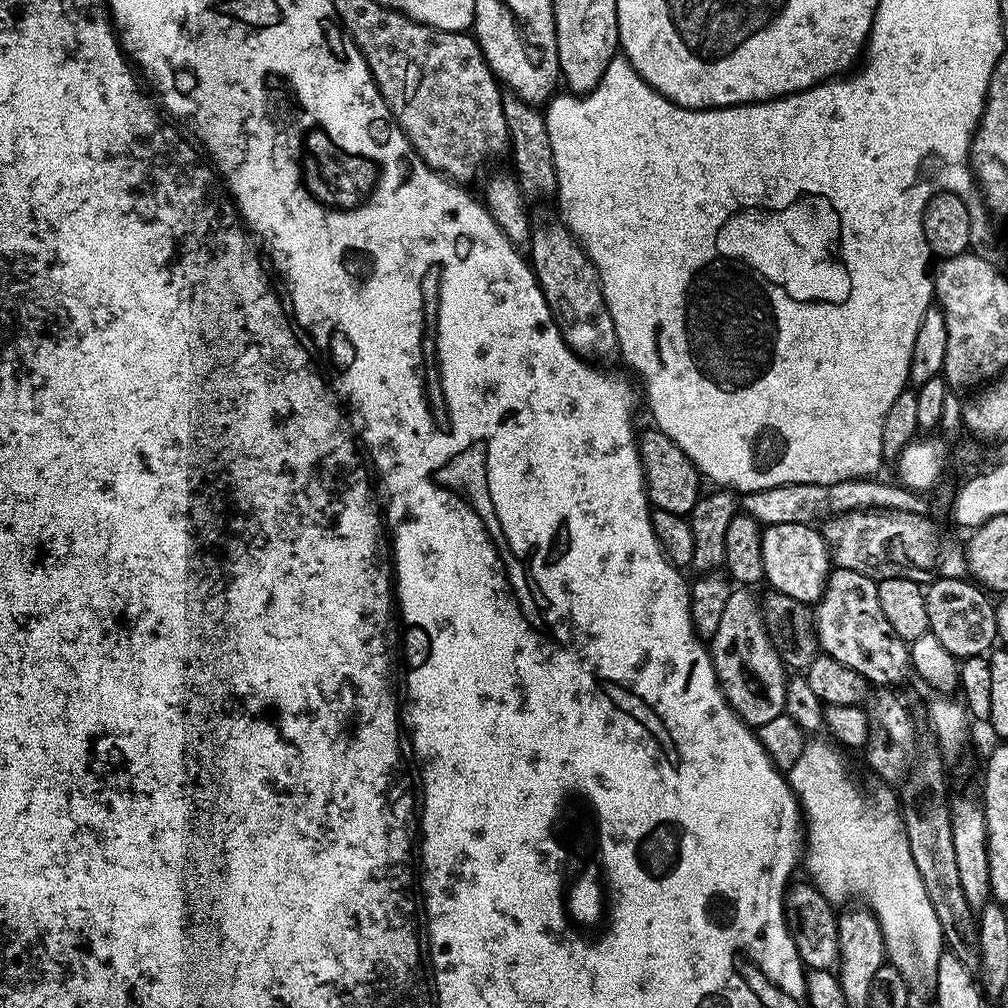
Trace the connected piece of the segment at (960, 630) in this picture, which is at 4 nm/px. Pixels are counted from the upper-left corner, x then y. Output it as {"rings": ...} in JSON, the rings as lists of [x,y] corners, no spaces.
{"rings":[[[944,576],[932,585],[927,585],[926,595],[929,629],[957,661],[963,662],[975,656],[988,656],[997,647],[996,604],[981,585],[968,578],[959,580],[956,576]]]}

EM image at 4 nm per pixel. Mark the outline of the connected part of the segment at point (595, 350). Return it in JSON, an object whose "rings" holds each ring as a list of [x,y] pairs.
{"rings":[[[539,224],[532,229],[532,247],[530,249],[530,263],[532,271],[536,273],[536,281],[540,283],[540,290],[550,306],[552,316],[556,319],[558,330],[568,347],[581,358],[592,356],[608,356],[617,351],[614,318],[610,318],[610,310],[604,301],[600,290],[600,275],[596,267],[588,259],[587,252],[580,246],[579,240],[572,235],[571,228],[560,224]]]}

